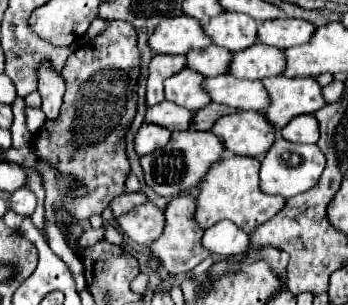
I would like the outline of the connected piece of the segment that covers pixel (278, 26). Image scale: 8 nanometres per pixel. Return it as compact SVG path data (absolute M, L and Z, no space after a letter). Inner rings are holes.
M278 17L270 21L262 21L258 25L258 41L278 49L302 45L310 41L310 35L314 35L314 25L302 19Z

